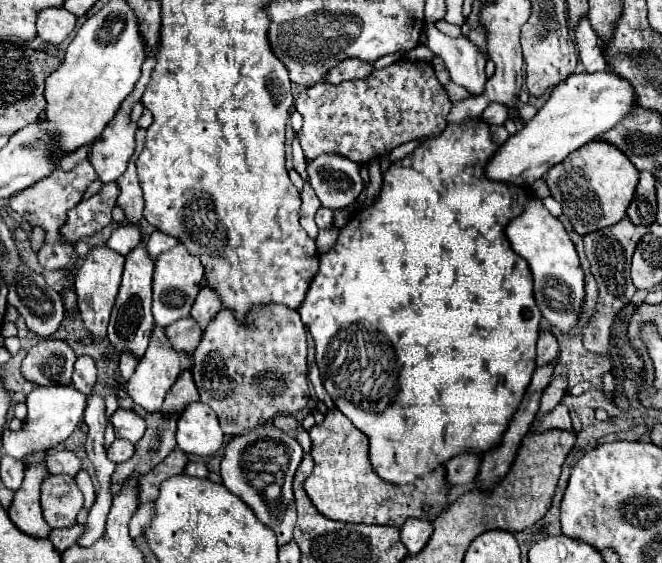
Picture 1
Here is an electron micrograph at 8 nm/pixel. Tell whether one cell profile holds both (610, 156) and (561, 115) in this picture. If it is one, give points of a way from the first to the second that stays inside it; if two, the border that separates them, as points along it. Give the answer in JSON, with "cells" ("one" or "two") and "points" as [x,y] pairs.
{"cells":"two","points":[[544,178],[553,166],[560,165],[569,154],[581,149],[581,146],[585,146],[585,144],[598,139]]}

